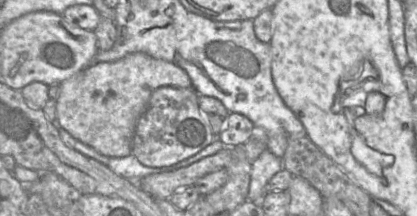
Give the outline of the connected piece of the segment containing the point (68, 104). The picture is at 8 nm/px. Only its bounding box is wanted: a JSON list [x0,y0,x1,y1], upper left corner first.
[56,52,192,157]

